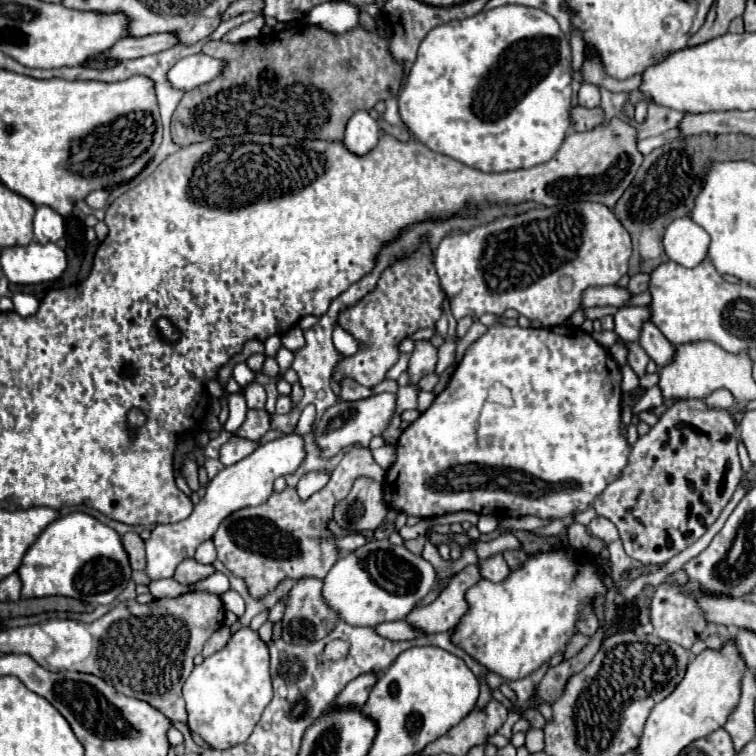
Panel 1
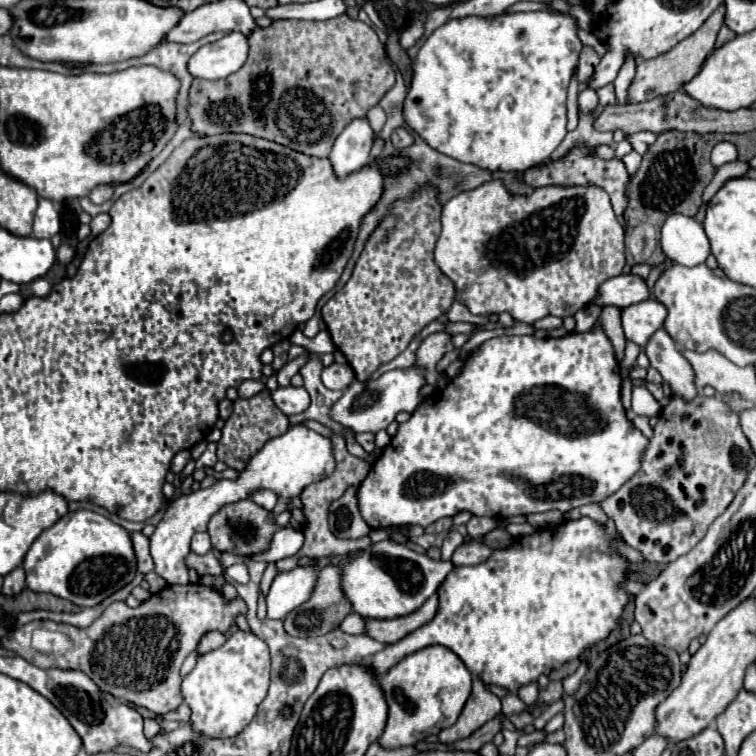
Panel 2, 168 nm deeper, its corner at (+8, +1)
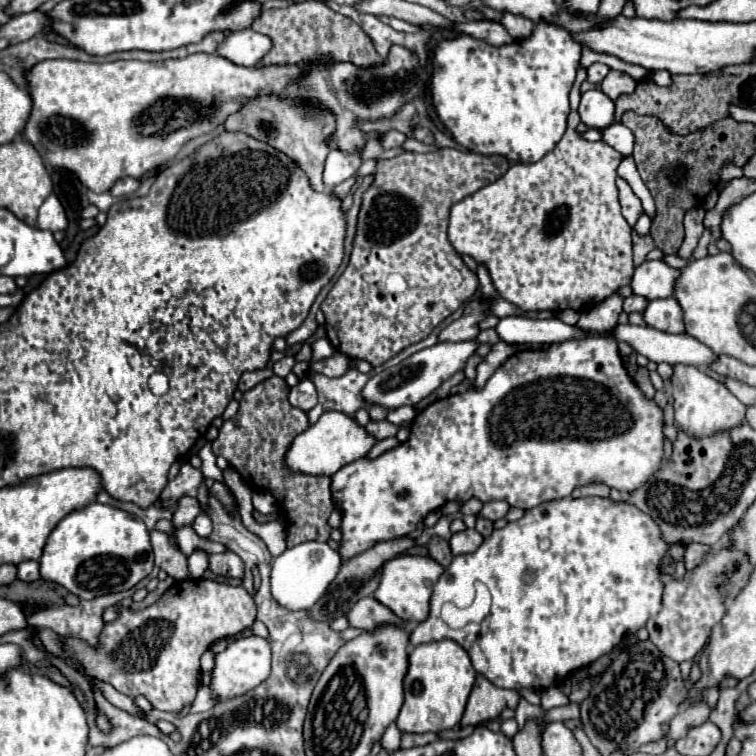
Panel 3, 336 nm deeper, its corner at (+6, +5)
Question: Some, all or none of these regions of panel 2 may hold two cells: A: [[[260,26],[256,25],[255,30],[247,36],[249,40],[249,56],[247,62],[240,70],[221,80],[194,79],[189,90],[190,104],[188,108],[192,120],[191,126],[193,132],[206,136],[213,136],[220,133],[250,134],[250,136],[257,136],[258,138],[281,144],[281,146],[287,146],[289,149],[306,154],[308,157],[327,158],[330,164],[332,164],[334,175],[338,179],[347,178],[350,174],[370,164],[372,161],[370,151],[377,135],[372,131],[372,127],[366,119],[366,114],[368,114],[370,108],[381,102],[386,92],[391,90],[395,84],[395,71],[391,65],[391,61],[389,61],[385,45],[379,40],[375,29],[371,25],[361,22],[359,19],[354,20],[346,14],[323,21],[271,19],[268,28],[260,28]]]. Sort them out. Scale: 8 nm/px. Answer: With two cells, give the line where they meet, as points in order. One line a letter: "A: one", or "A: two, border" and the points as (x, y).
A: two, border (365, 119), (360, 117), (353, 120), (335, 138), (327, 157)

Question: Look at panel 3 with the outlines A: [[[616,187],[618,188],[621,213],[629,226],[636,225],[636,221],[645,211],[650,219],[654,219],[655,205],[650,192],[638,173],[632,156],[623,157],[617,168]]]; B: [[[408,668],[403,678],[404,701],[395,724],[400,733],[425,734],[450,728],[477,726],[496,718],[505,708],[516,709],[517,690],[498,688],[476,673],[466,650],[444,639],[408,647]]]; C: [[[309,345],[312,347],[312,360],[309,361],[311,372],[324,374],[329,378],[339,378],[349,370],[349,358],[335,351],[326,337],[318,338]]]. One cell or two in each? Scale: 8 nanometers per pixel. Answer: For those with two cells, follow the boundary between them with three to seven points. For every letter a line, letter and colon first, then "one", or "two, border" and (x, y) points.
A: two, border (619, 176), (630, 186), (641, 202), (643, 210)
B: two, border (477, 673), (467, 700), (458, 726)
C: two, border (335, 351), (332, 355), (321, 361), (310, 363)

